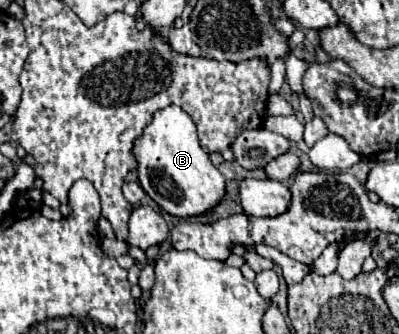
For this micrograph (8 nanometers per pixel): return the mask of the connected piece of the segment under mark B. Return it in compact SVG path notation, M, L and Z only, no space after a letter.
M180 106L158 110L142 134L134 140L132 154L136 160L138 182L144 192L168 214L188 218L214 208L224 196L224 176L202 150L192 118Z

